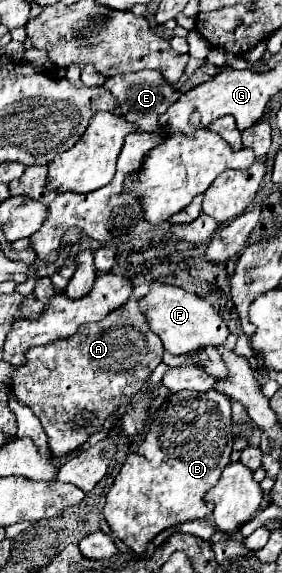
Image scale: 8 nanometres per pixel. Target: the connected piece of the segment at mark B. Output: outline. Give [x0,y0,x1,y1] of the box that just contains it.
[104,390,232,554]

